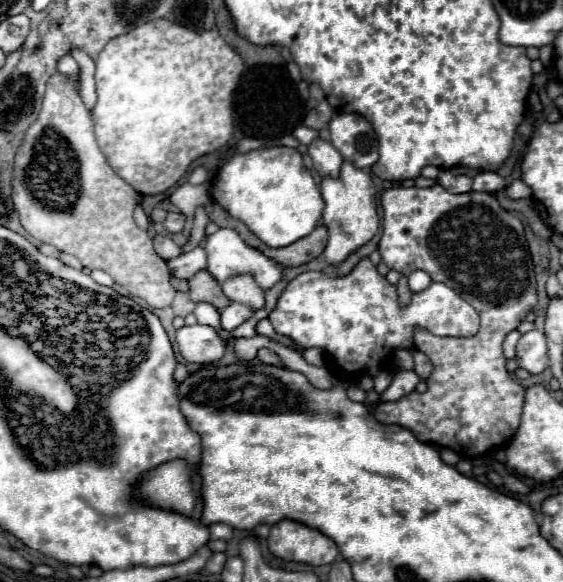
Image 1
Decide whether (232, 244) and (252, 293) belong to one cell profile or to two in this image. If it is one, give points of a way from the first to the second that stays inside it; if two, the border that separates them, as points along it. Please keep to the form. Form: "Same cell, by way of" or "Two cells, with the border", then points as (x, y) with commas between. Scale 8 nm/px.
Two cells, with the border (220, 282), (232, 275), (246, 272), (251, 273), (265, 291)

